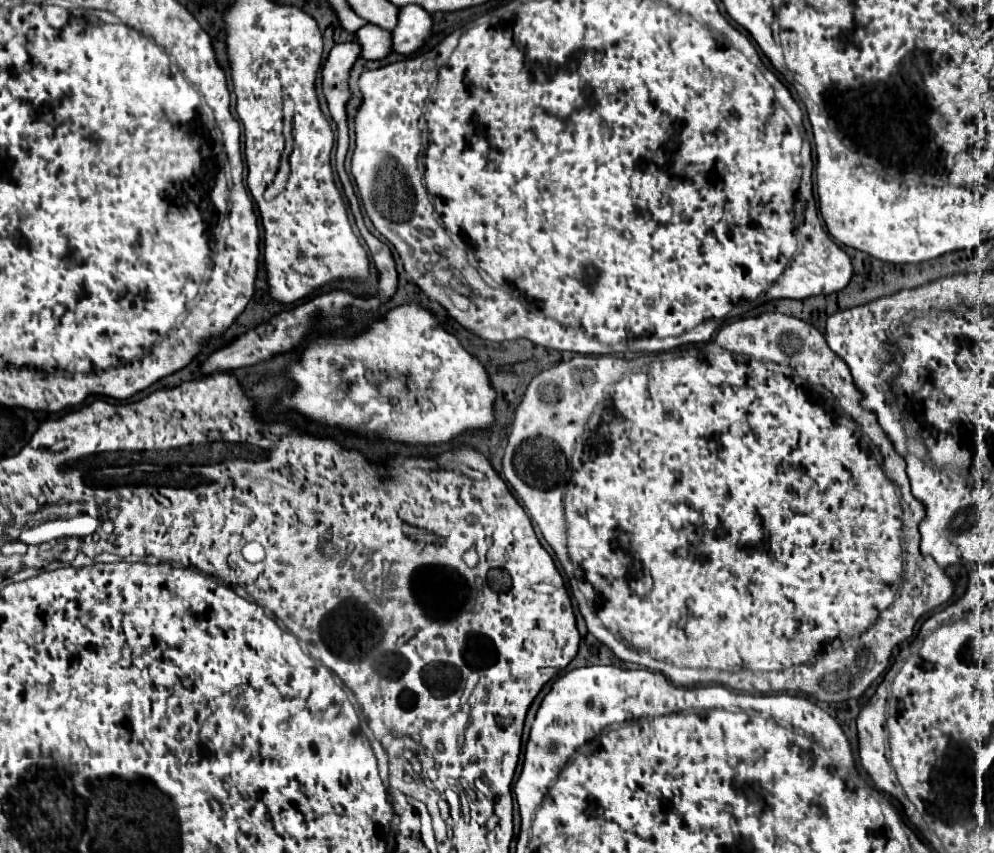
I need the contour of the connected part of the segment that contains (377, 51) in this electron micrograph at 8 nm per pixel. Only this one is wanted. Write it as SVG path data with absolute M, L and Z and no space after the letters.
M365 24L355 34L357 44L361 46L361 58L365 60L381 60L391 52L391 38L387 30L379 30L371 24Z

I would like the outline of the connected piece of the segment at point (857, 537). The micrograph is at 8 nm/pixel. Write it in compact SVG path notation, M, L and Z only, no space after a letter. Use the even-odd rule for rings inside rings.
M767 312L755 318L743 318L725 324L717 332L715 342L729 352L711 352L705 348L705 352L701 352L701 356L698 356L694 348L678 350L678 354L674 351L649 353L631 360L611 355L578 354L569 362L561 362L541 372L527 386L527 392L515 412L509 444L503 456L503 474L507 482L515 488L515 492L521 496L527 514L533 518L533 522L537 522L547 544L555 550L555 556L561 562L565 576L569 574L569 568L575 574L579 592L587 598L585 604L581 596L575 596L575 600L581 604L579 612L587 622L587 630L595 638L599 638L599 642L611 648L611 652L617 658L625 662L637 662L653 672L663 672L671 683L679 686L695 686L705 682L705 684L721 684L749 694L805 692L823 702L843 702L849 698L859 698L869 688L869 684L881 672L885 672L893 648L913 634L917 620L923 614L945 604L955 592L955 584L945 574L945 570L939 568L935 560L929 560L929 556L921 556L919 552L917 526L925 518L925 508L921 508L921 502L911 494L909 478L905 472L905 458L895 452L891 440L879 426L877 416L861 408L863 394L851 380L849 366L829 350L823 334L813 324L789 314ZM861 430L873 442L867 436L863 438ZM895 484L899 486L901 496L907 502L905 512ZM561 488L565 488L565 516L563 516ZM565 559L571 562L569 568L565 568ZM607 628L613 634L621 636L627 644L623 640L617 640Z

